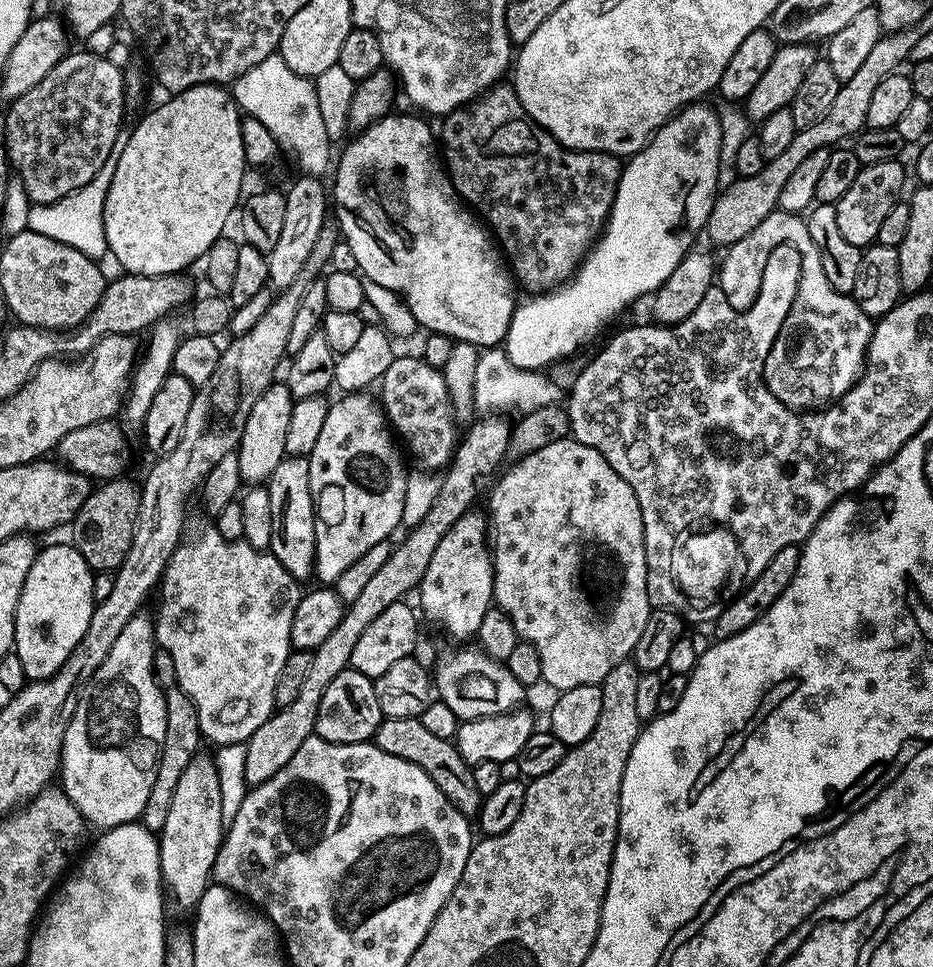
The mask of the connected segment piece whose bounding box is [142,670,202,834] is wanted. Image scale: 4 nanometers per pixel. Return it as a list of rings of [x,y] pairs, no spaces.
[[[161,671],[158,679],[163,685],[166,702],[166,738],[160,748],[160,761],[156,763],[154,786],[150,786],[150,798],[146,798],[146,810],[142,817],[142,823],[157,834],[166,826],[166,814],[170,814],[170,802],[174,798],[174,790],[178,790],[178,778],[182,778],[186,766],[198,755],[201,749],[200,740],[202,741],[198,710],[192,699],[184,693],[171,671]]]

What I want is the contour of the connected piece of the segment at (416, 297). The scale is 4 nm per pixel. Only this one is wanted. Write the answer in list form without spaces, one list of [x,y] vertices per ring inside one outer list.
[[[389,114],[383,116],[381,120],[377,120],[370,127],[363,129],[357,136],[360,137],[353,144],[346,145],[344,153],[341,156],[339,153],[338,159],[335,161],[336,185],[333,188],[331,185],[330,194],[334,199],[334,214],[340,218],[340,220],[338,219],[339,231],[350,246],[350,250],[354,250],[354,258],[358,258],[358,269],[362,273],[363,279],[378,282],[379,285],[386,286],[386,289],[396,292],[405,306],[412,312],[421,329],[428,328],[424,330],[429,333],[440,332],[444,336],[449,336],[454,342],[474,343],[480,350],[497,347],[508,335],[512,313],[515,312],[518,303],[517,297],[512,297],[514,277],[503,251],[494,239],[493,233],[481,223],[477,213],[465,204],[456,192],[452,180],[448,177],[445,165],[442,163],[442,156],[438,151],[438,140],[434,132],[428,129],[426,121],[419,120],[416,116]]]

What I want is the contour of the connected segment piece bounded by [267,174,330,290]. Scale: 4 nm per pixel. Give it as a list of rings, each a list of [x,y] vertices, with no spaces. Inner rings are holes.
[[[300,174],[286,188],[286,219],[282,225],[282,234],[274,250],[267,253],[268,280],[273,289],[283,290],[297,283],[306,266],[306,258],[310,258],[310,250],[314,250],[314,242],[318,242],[318,234],[322,234],[322,226],[330,216],[330,196],[326,184],[324,188],[324,182],[321,177]]]

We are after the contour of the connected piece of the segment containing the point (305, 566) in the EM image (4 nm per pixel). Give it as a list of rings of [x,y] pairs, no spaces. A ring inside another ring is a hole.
[[[285,455],[278,470],[266,482],[270,494],[270,514],[274,518],[270,555],[278,558],[298,582],[311,577],[316,562],[316,511],[310,494],[310,466],[306,456]]]

